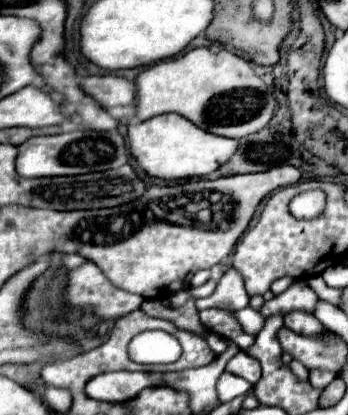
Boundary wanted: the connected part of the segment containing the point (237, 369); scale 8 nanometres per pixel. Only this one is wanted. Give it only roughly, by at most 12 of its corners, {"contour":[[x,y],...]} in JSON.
{"contour":[[238,352],[226,370],[250,384],[262,376],[262,366],[246,352]]}

